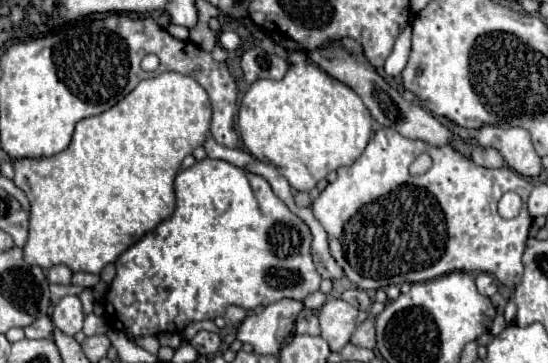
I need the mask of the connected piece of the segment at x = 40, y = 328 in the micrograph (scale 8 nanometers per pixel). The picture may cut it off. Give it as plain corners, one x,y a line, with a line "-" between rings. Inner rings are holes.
43,316
43,318
35,320
33,324
25,326
23,330
25,330
25,338
51,338
53,324
51,324
51,320
47,316

